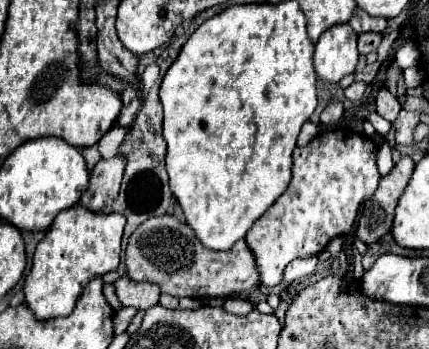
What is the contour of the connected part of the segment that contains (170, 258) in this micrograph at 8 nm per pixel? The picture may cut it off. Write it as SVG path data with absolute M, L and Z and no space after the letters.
M174 215L152 217L132 233L126 247L126 271L134 281L152 281L160 285L162 293L194 299L230 297L260 285L258 267L254 265L254 255L250 253L246 239L238 241L228 251L212 251L206 249L194 237L194 231Z

